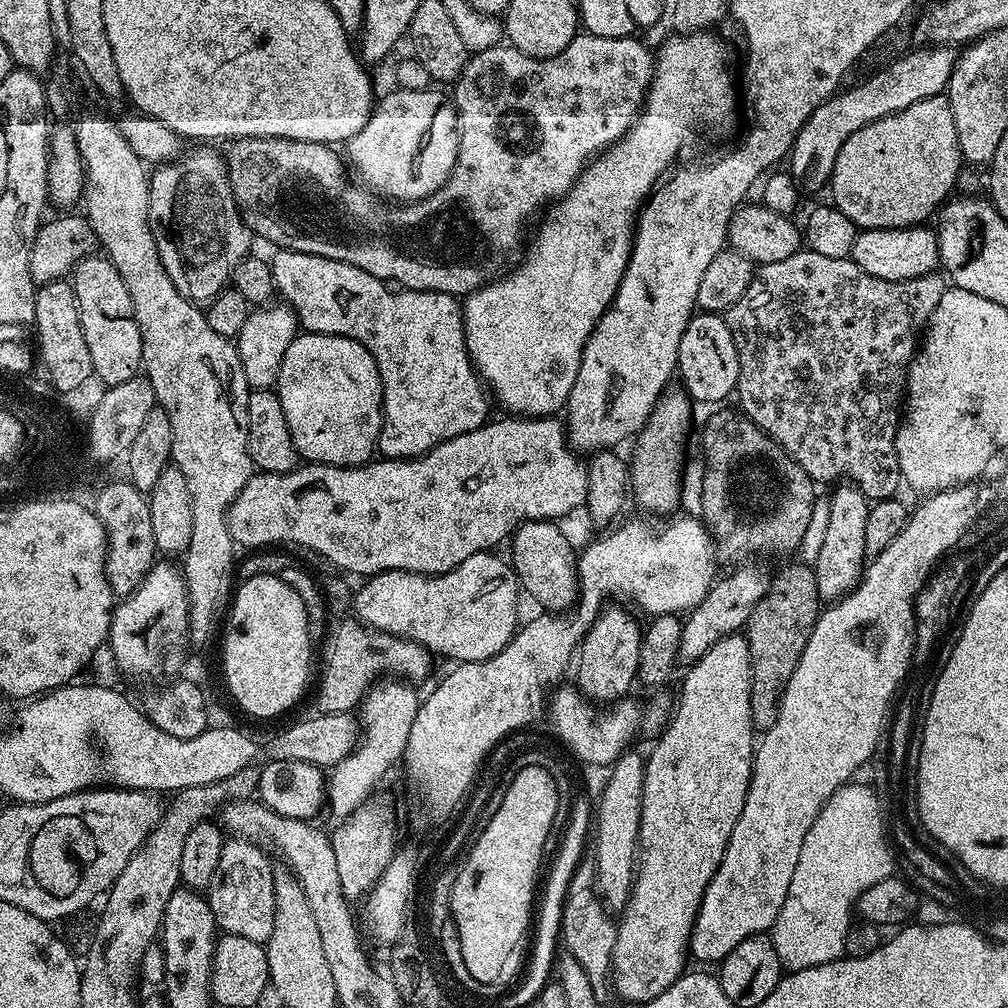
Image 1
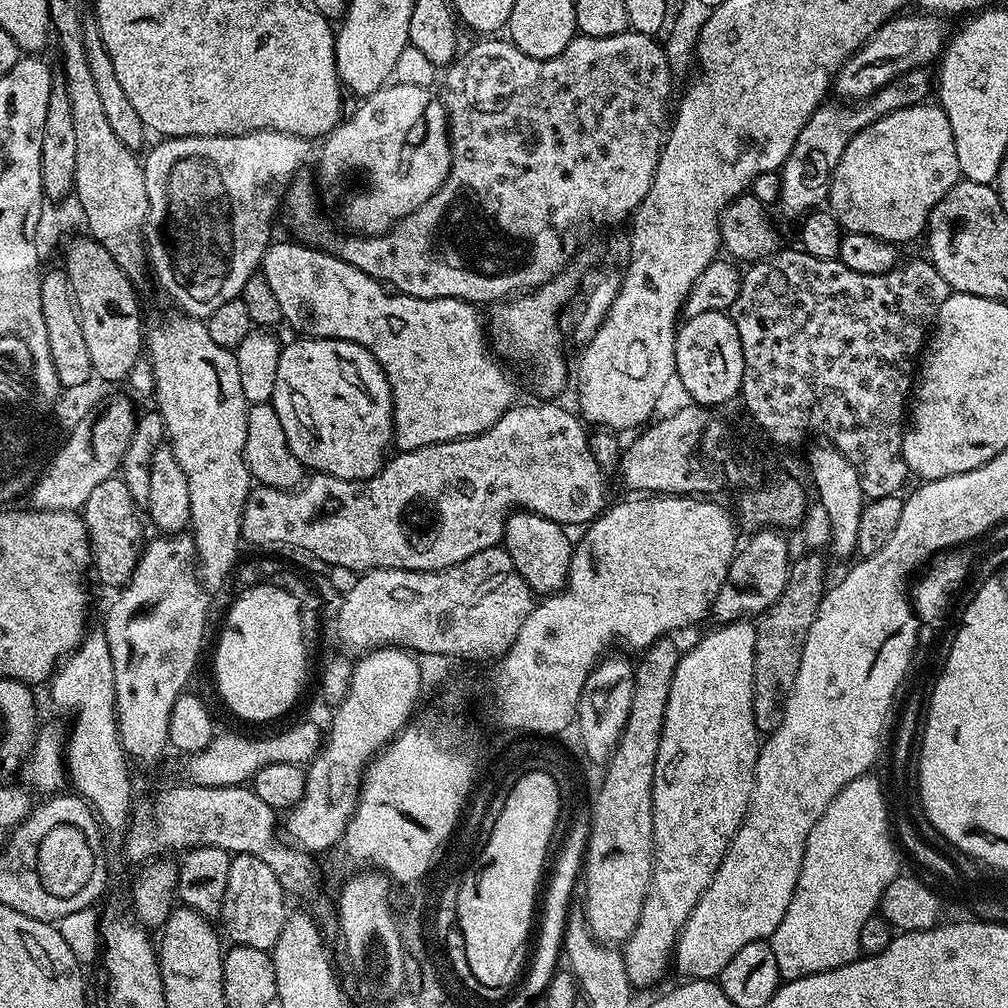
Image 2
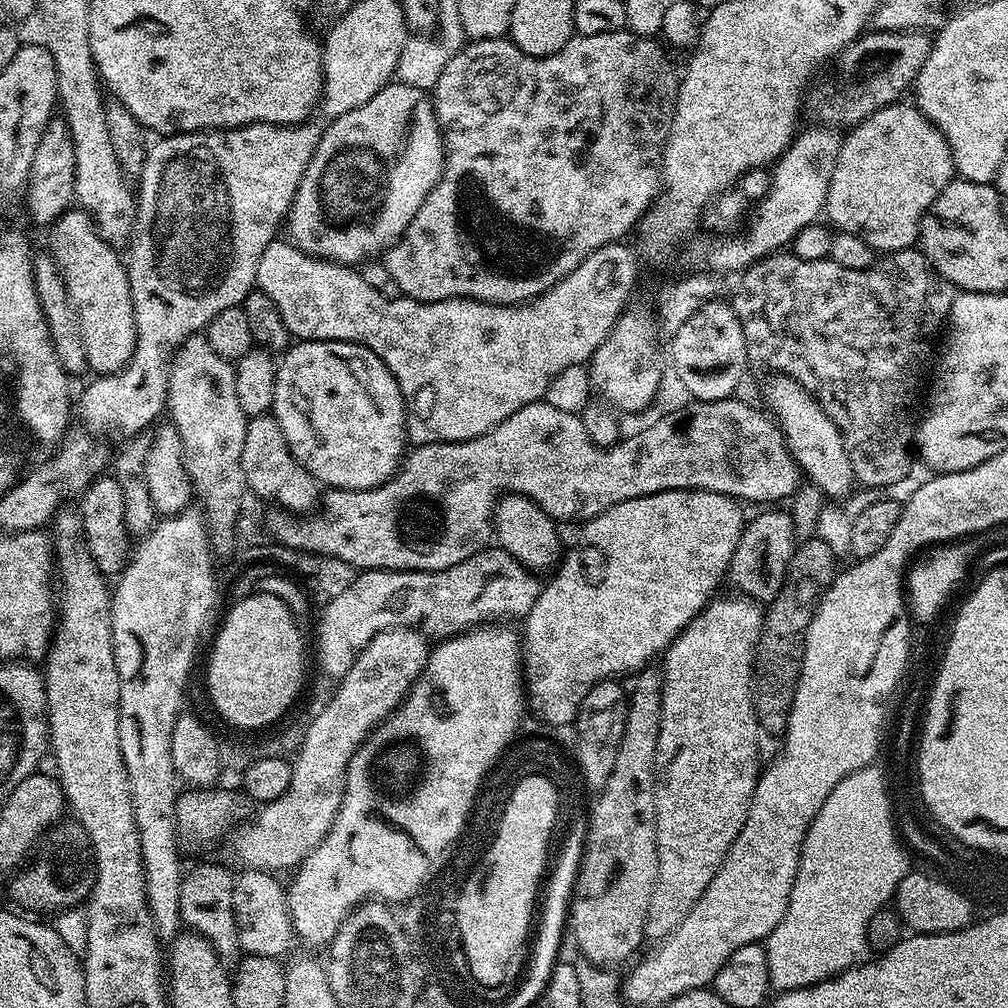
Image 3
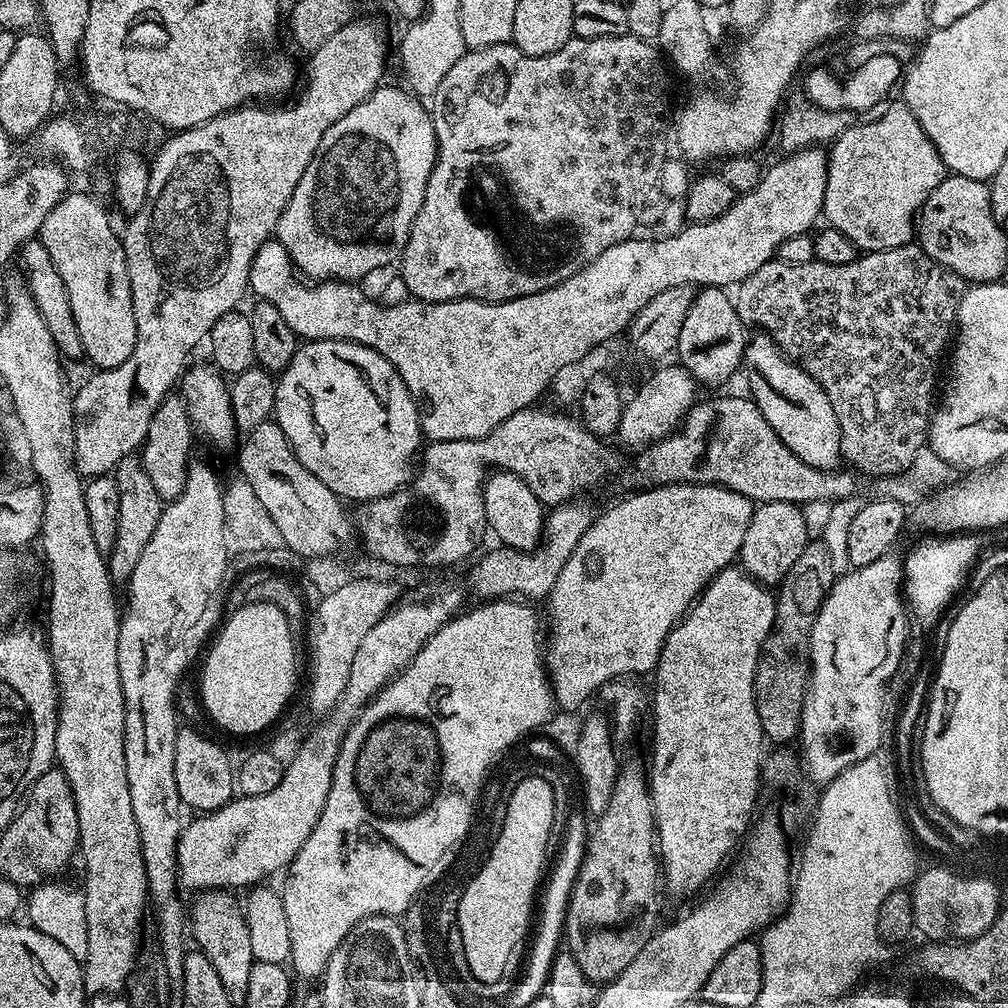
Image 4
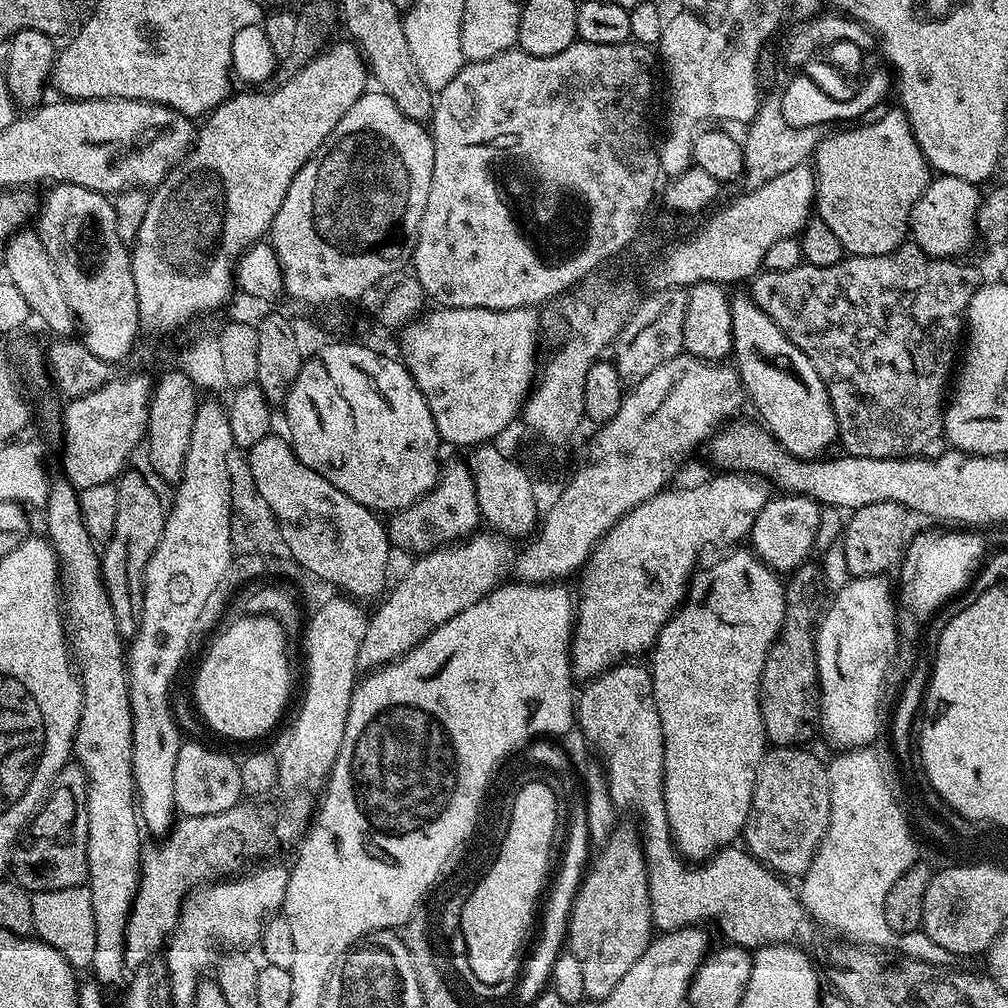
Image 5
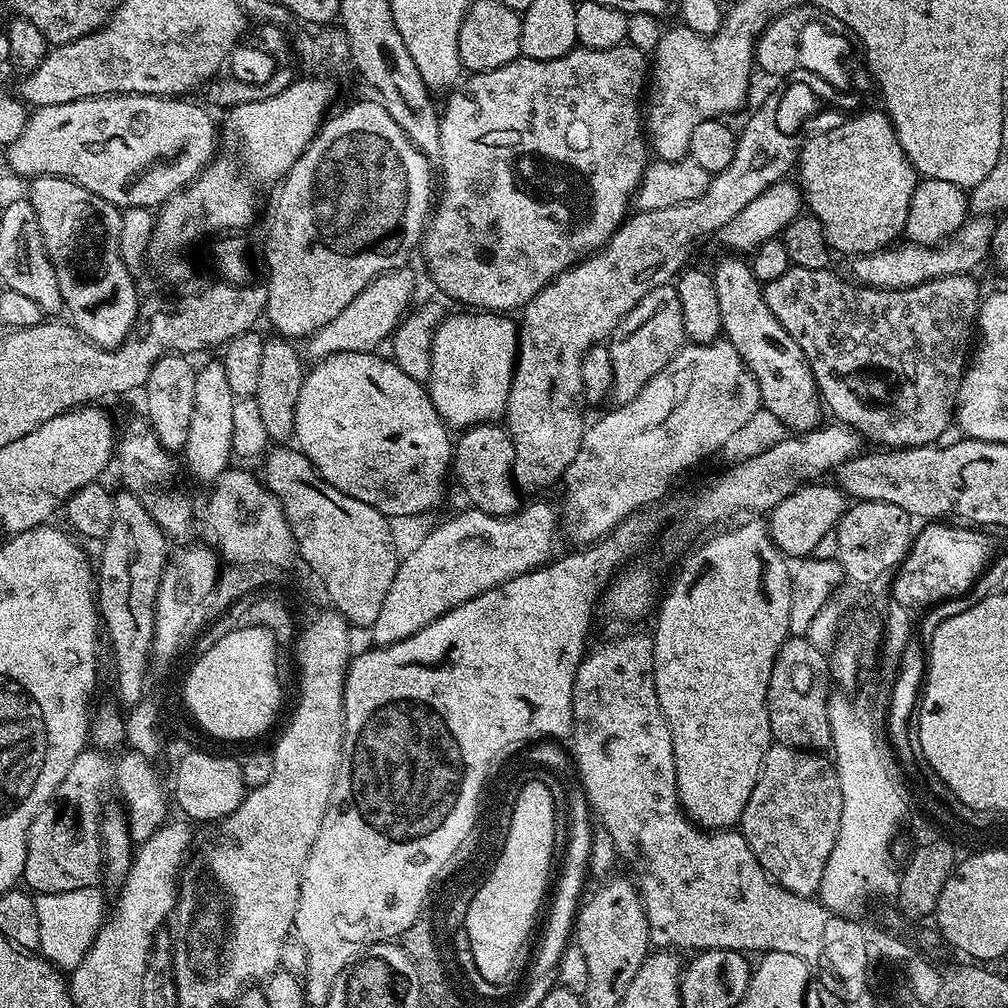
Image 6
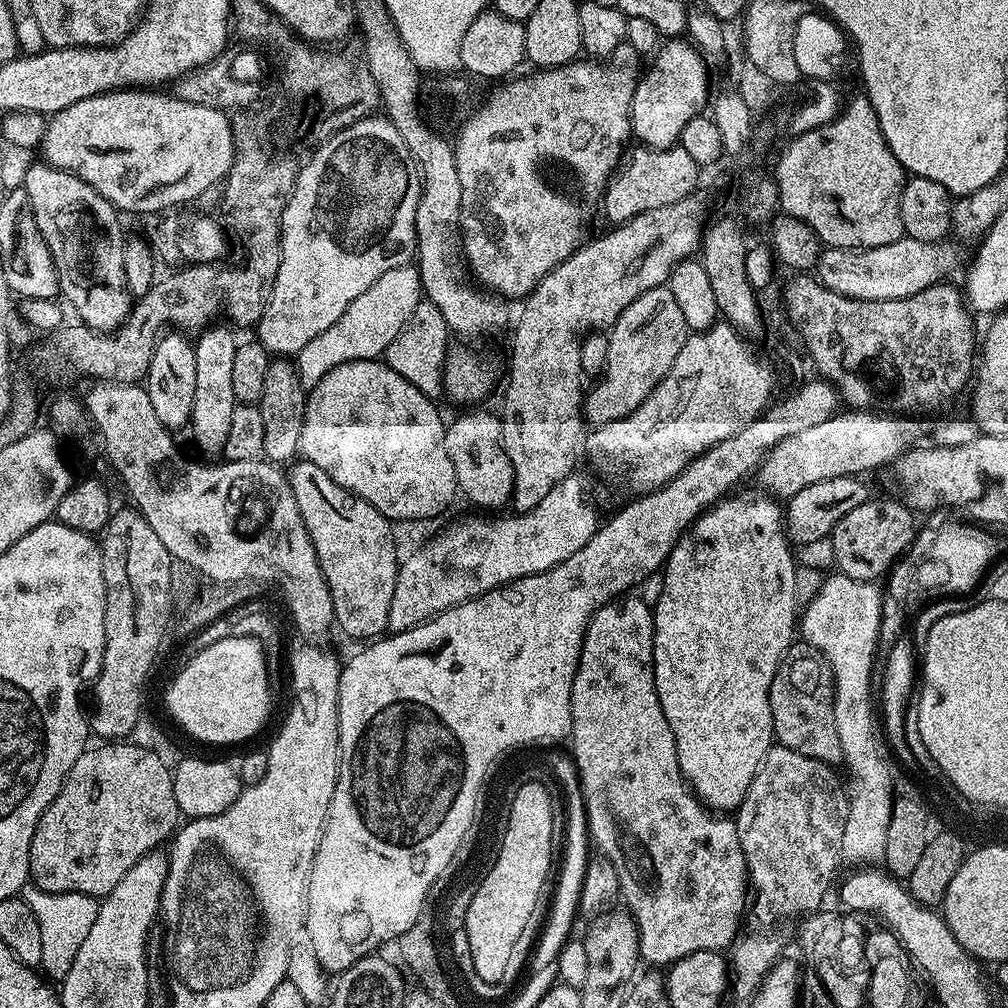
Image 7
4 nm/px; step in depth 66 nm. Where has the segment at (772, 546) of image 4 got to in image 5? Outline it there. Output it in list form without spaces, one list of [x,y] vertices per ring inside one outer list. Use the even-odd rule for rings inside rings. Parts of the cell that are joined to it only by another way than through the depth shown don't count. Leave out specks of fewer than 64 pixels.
[[[773,495],[764,505],[750,533],[751,551],[777,574],[788,574],[813,555],[815,532],[819,526],[821,505],[808,496]]]

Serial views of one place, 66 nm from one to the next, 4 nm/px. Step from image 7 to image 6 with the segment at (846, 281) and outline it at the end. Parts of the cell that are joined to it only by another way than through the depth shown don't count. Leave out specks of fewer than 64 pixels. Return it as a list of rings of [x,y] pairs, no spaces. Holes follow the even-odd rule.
[[[989,214],[987,216],[972,216],[971,218],[964,221],[964,226],[959,228],[959,230],[954,233],[953,236],[948,237],[940,244],[914,244],[911,242],[901,243],[899,246],[892,247],[889,246],[879,252],[869,252],[866,256],[857,256],[851,261],[852,263],[852,273],[850,273],[851,279],[856,282],[863,282],[869,288],[913,288],[918,286],[922,282],[927,280],[933,280],[934,278],[940,278],[942,276],[949,276],[950,274],[972,274],[977,270],[976,267],[983,262],[984,259],[989,259],[990,253],[992,252],[992,241],[996,238],[996,225],[998,223],[997,217],[995,215]]]

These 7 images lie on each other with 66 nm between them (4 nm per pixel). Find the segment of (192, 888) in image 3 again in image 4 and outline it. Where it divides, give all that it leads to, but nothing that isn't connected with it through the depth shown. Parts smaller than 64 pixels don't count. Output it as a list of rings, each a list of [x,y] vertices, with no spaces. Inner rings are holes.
[[[205,888],[195,893],[196,901],[190,906],[190,936],[196,939],[195,947],[203,952],[214,965],[218,978],[222,978],[222,986],[226,986],[226,994],[233,1006],[243,1005],[246,998],[246,982],[250,982],[250,970],[253,966],[252,951],[250,950],[250,930],[244,921],[244,909],[241,901],[235,900],[233,893],[226,888]]]

